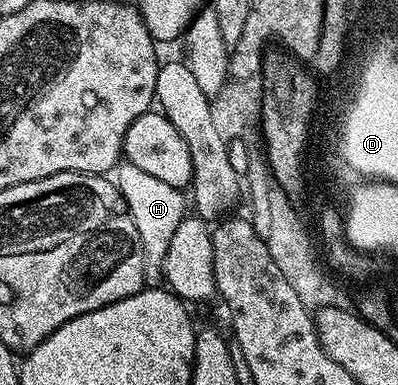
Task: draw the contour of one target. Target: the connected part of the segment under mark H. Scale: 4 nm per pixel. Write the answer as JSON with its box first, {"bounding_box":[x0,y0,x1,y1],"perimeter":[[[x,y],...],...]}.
{"bounding_box":[113,161,188,288],"perimeter":[[[126,161],[118,164],[113,179],[123,194],[127,211],[133,225],[137,225],[137,233],[141,237],[143,256],[147,262],[143,270],[143,282],[148,288],[158,288],[164,282],[163,262],[165,253],[169,253],[169,241],[173,241],[173,233],[177,233],[177,225],[181,225],[185,217],[186,211],[183,210],[188,210],[188,200],[180,188],[165,185],[165,181],[157,181],[157,177],[144,173],[142,169],[137,169],[137,165]]]}

